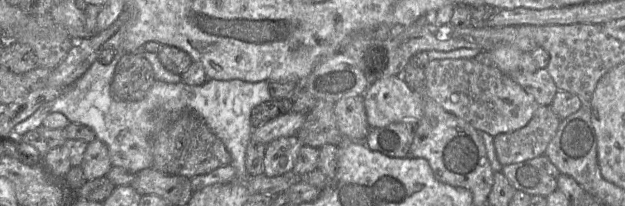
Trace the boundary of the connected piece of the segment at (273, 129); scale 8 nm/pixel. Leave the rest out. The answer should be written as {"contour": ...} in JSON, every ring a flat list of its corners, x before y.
{"contour":[[297,112,279,115,260,126,254,127,251,140,267,145,278,138,294,136,303,126,305,117,305,114]]}

